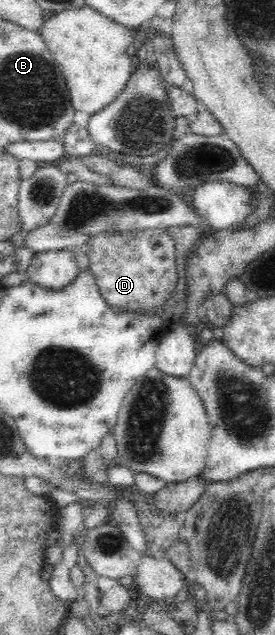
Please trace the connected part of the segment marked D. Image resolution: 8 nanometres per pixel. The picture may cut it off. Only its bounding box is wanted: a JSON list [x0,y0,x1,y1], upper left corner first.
[84,229,177,312]

